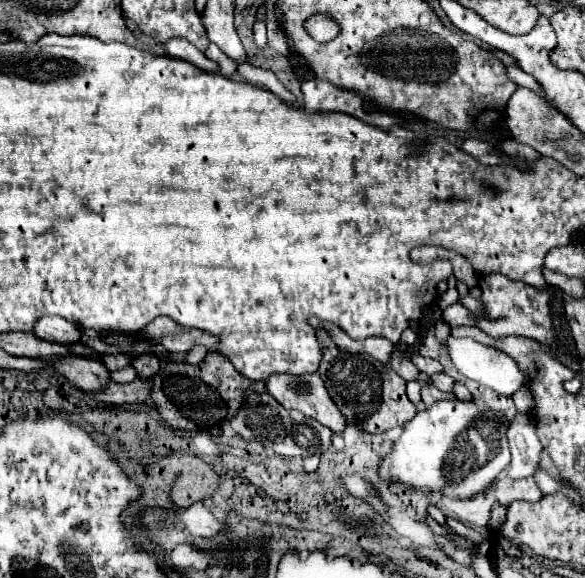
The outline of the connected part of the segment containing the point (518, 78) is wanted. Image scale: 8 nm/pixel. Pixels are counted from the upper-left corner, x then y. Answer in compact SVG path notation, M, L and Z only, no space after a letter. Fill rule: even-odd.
M507 68L507 74L509 74L509 78L511 78L517 86L525 86L525 88L529 88L529 90L541 94L541 86L539 86L539 82L537 82L531 74L523 72L521 68Z

